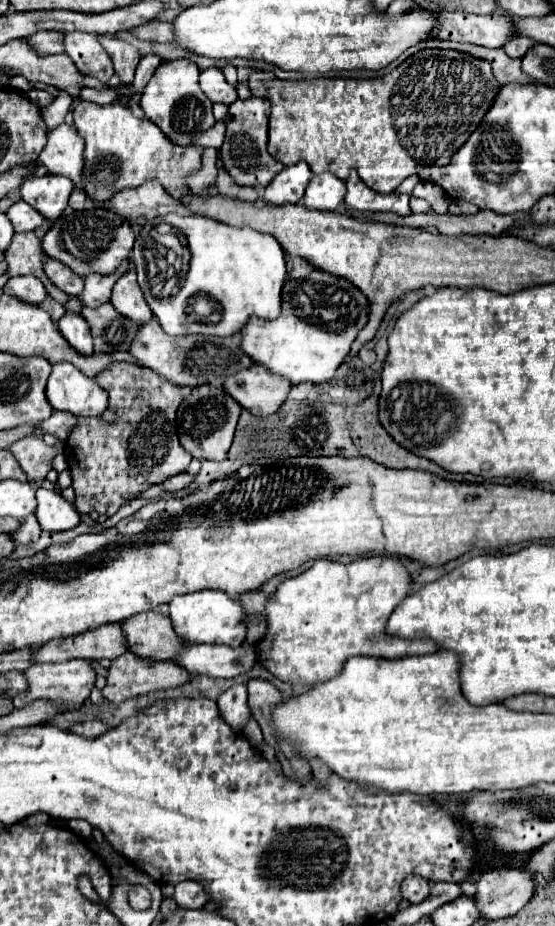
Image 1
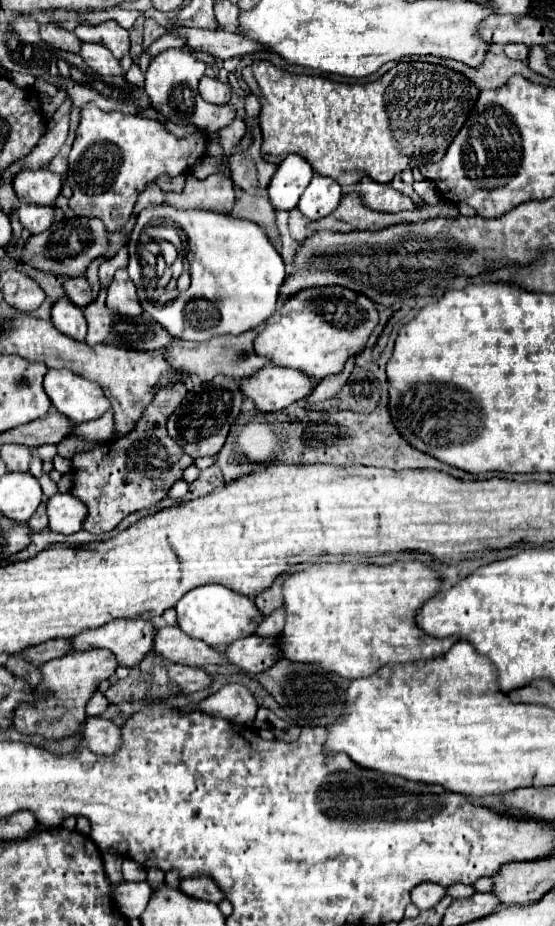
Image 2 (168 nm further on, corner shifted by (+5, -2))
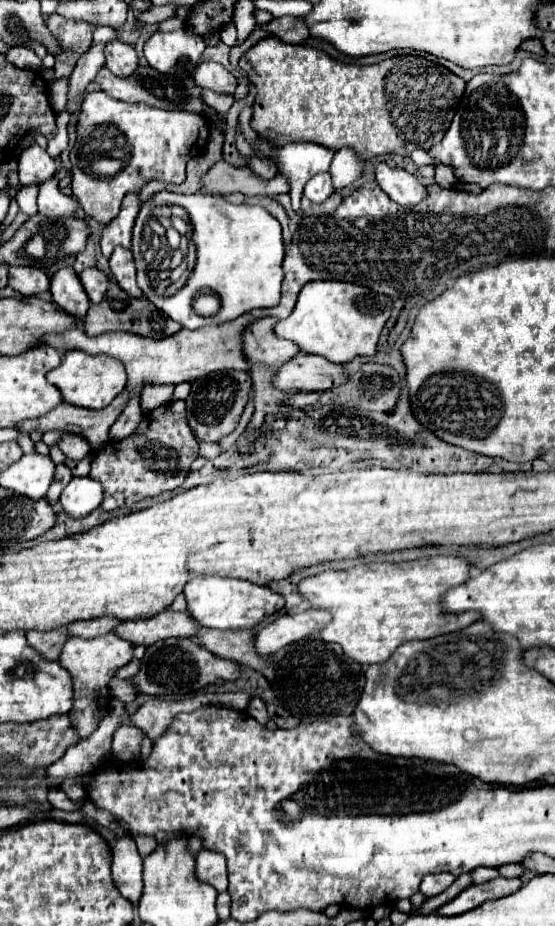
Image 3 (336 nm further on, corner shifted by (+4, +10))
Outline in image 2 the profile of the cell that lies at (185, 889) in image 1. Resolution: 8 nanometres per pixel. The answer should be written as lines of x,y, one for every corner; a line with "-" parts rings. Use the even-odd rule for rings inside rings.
202,876
202,878
184,878
180,882
180,890
186,896
190,896
190,898
206,900
206,902
214,902
214,904
218,904
224,898
224,894
220,892
220,888
208,876

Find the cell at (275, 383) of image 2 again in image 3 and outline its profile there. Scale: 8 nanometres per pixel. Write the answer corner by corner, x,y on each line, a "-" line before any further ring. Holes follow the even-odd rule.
301,352
289,364
281,366
275,378
279,390
299,392
325,392
349,382
349,372
343,364
333,364
323,356

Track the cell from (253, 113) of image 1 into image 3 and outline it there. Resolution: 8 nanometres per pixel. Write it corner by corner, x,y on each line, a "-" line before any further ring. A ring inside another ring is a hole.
251,156
251,170
265,180
275,178
275,174
277,174
277,166
273,166
273,162
269,158
257,158
257,156

